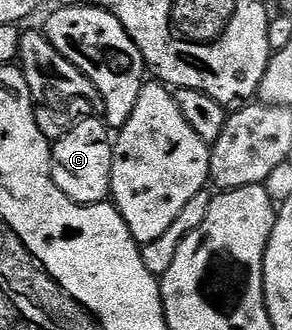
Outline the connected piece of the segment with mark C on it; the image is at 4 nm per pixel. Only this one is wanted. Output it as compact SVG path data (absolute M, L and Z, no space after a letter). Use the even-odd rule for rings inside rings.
M89 116L93 117L74 120L72 127L51 145L51 175L55 187L59 187L59 191L63 191L63 195L77 205L99 205L110 196L115 137L100 116Z

